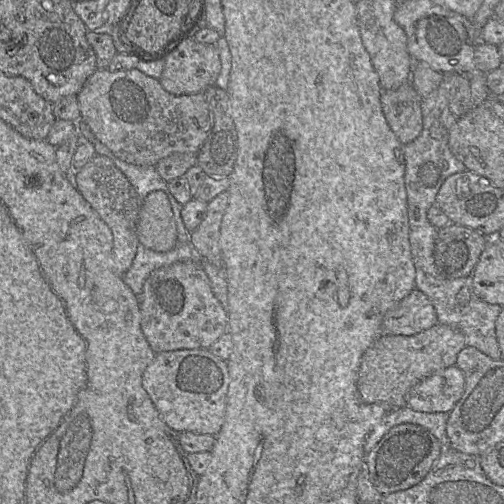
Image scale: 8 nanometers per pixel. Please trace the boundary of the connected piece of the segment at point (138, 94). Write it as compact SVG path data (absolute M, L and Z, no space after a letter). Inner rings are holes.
M137 68L119 71L96 69L94 73L86 80L82 89L77 94L77 101L80 110L80 120L89 127L96 139L105 145L117 158L136 166L155 166L161 159L169 156L172 153L197 154L212 128L212 113L206 102L204 93L173 95L162 87L158 79L145 75Z

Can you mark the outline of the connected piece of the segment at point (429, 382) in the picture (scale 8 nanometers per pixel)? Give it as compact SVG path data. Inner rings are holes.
M453 365L417 383L408 393L407 407L418 412L449 413L463 392L463 373Z

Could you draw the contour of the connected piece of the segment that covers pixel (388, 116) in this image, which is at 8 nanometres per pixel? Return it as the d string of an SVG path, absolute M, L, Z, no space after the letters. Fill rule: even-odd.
M410 82L395 90L381 91L385 119L402 145L415 140L422 132L422 98Z

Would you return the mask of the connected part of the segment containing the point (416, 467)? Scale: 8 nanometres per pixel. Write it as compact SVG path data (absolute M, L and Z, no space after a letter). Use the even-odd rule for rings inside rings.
M415 424L395 426L365 456L370 481L383 496L406 490L423 480L441 452L440 442L427 429Z

